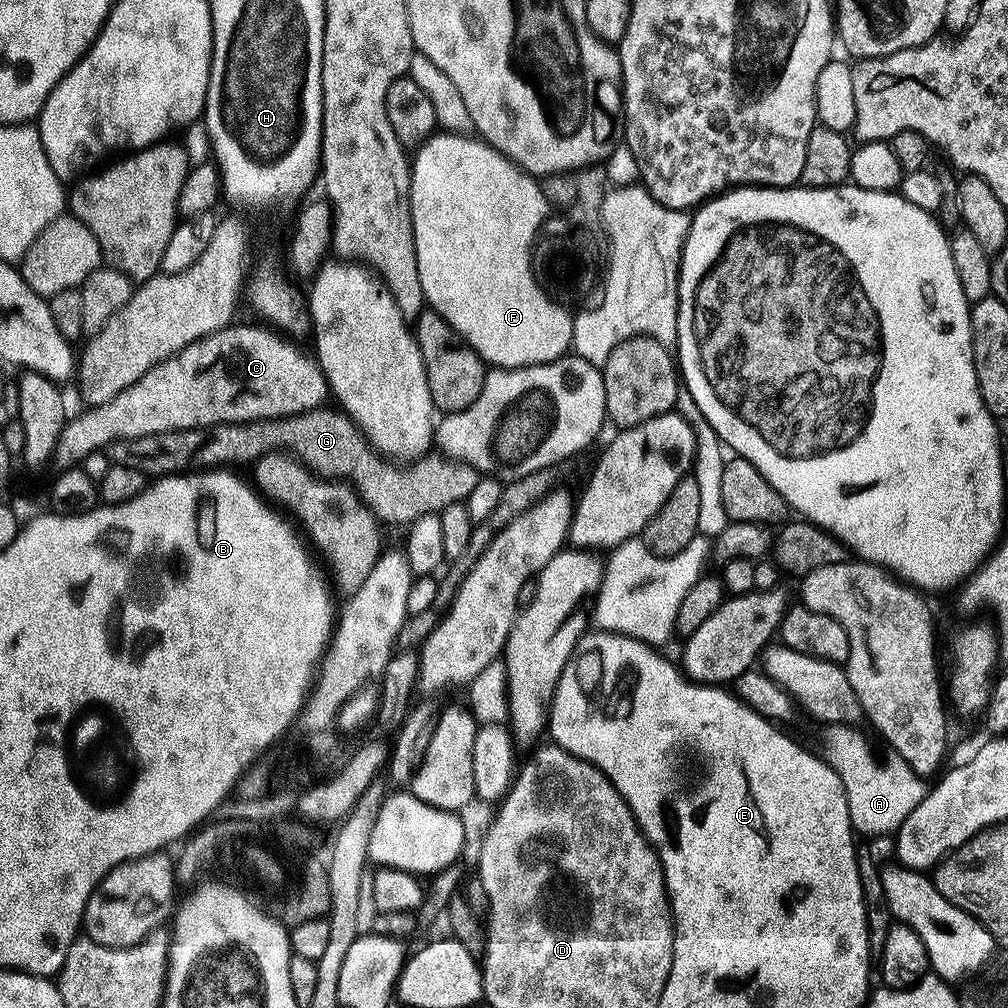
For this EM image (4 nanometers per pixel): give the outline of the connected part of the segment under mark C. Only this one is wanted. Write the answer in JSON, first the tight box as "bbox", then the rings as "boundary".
{"bbox":[54,323,330,470],"boundary":[[[233,323],[231,328],[215,332],[213,336],[186,346],[174,358],[154,366],[142,382],[134,382],[130,390],[122,390],[118,398],[105,405],[89,407],[81,416],[73,415],[64,429],[56,448],[54,464],[67,470],[80,465],[86,458],[103,453],[114,442],[126,442],[130,438],[150,438],[150,434],[166,434],[178,430],[213,428],[219,424],[249,424],[255,420],[281,420],[284,416],[301,416],[329,403],[330,389],[324,371],[311,355],[308,356],[287,335],[271,327],[255,328],[252,324]]]}

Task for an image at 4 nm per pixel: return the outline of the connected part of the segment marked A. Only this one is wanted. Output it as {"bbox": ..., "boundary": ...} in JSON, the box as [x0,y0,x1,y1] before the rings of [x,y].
{"bbox":[822,726,930,837],"boundary":[[[832,726],[827,729],[828,745],[822,751],[823,759],[842,778],[842,786],[846,790],[846,798],[850,806],[850,818],[853,829],[861,837],[864,836],[884,836],[887,832],[891,834],[899,833],[901,826],[922,806],[922,802],[928,797],[930,788],[925,777],[918,775],[907,762],[899,758],[892,758],[889,764],[879,764],[876,761],[876,752],[872,749],[872,744],[857,729],[852,726]]]}

